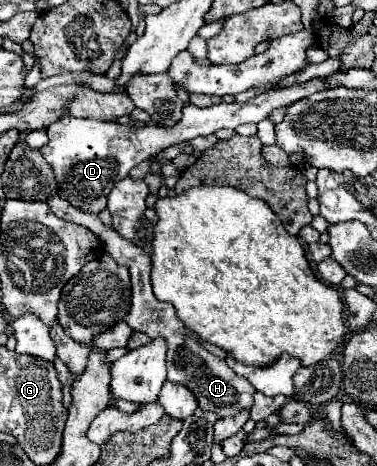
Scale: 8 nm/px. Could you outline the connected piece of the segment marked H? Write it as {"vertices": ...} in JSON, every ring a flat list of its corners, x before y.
{"vertices":[[53,196,49,200,49,208,53,214,57,214,59,218,67,220,67,222,75,222,75,224,81,224,85,228,89,228,91,232,95,232,95,236,103,242,105,246,105,252,113,256,113,260,117,264,123,264,129,268,131,272,131,290,133,290,133,302,131,302,131,308,125,316,125,322,133,328,133,330,139,330,139,332,145,332,147,336,151,338,157,338,157,336,163,336,169,344,169,350,167,350,167,380,171,382,179,382,179,384,185,384,197,398,199,406,205,408,205,410,213,410,219,418,227,418,227,416,235,416,237,412,245,410,245,408,251,408,253,406,253,394,255,394,255,388,251,386,249,380,237,376,227,364,225,360,213,356,211,352,207,352,199,340,187,336,187,328,185,324,181,324,181,320,177,318,177,312,175,308,169,304,169,302,159,302,155,296,153,296,153,290,151,290,151,258,145,254,143,248,137,248,133,246,129,240,121,238,113,228,105,226,101,222,99,216,93,216,81,208,73,208,67,200,61,200,59,196]]}

